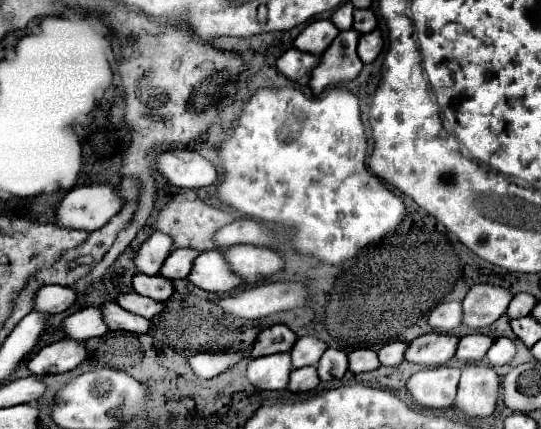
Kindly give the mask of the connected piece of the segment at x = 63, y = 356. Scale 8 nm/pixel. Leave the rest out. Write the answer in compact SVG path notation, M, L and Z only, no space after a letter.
M63 339L39 349L27 361L29 371L37 371L33 375L55 375L75 369L87 357L85 345L79 341Z

